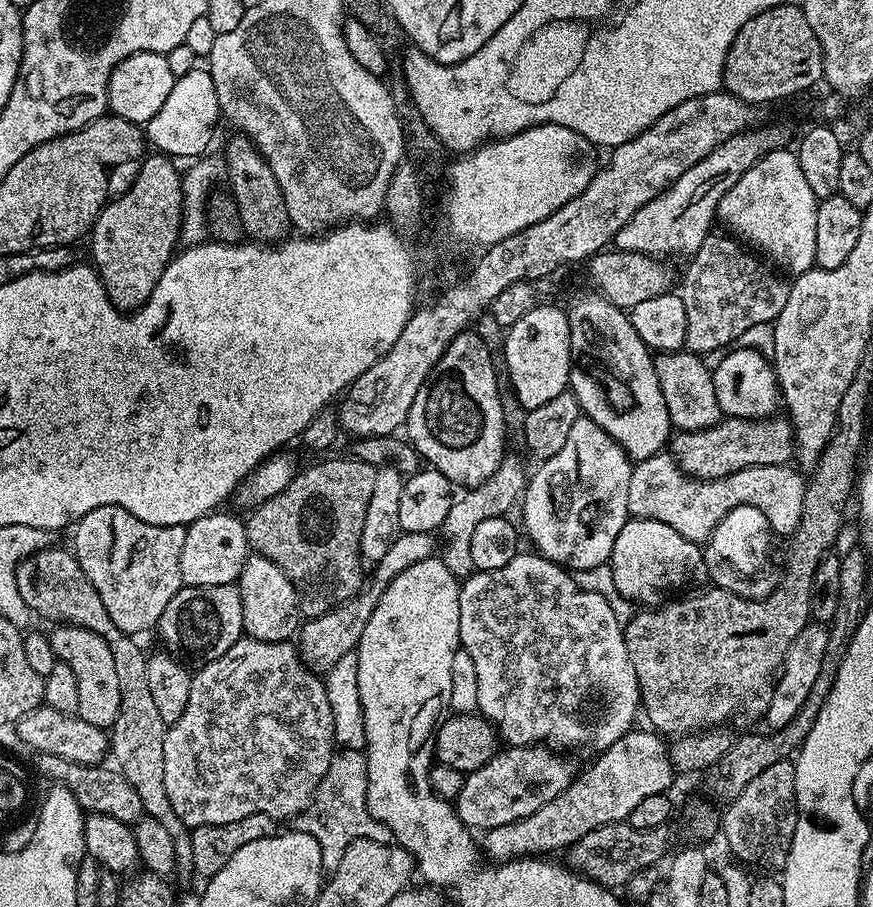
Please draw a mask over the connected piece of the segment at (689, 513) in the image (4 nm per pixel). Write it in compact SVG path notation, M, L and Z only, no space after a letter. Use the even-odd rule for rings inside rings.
M661 450L650 458L632 464L630 495L626 498L628 514L638 520L666 522L666 526L674 526L682 538L704 542L714 526L718 526L718 522L730 514L730 510L738 506L754 506L754 510L762 510L773 533L782 532L788 536L802 518L806 480L799 474L795 467L788 464L771 464L750 466L717 480L695 480L681 470L671 451Z

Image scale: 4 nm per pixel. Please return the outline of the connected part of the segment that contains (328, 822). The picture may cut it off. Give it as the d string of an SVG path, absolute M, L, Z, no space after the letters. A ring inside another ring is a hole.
M340 751L335 753L322 782L316 787L312 803L294 820L295 827L299 831L310 834L318 842L318 846L322 850L322 866L325 873L328 874L335 870L338 862L342 862L342 854L346 854L346 846L350 846L355 840L373 840L383 844L393 843L391 830L386 825L377 822L370 814L368 803L362 794L356 796L356 804L336 804L336 788L340 788L344 784L343 778L340 777L340 764L348 764L352 760L351 754L348 753L351 751Z

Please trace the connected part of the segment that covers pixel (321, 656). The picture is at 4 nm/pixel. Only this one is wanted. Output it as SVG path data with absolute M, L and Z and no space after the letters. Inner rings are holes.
M431 531L405 532L396 537L396 541L382 554L382 558L371 569L370 579L361 587L360 591L344 604L331 608L326 614L305 619L298 629L298 653L305 668L316 674L326 674L346 654L355 652L360 646L362 630L366 630L366 622L370 622L370 614L378 602L378 598L388 589L388 584L406 566L414 566L414 562L427 560L433 555L436 540Z

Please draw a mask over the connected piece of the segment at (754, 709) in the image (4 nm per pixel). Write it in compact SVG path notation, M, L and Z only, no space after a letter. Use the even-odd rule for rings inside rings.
M708 586L705 592L697 596L683 596L669 599L659 606L645 607L623 625L626 650L640 687L642 712L653 724L649 725L665 737L679 738L719 729L735 716L749 716L752 720L760 716L761 719L770 706L774 677L783 665L784 655L790 650L794 638L798 638L798 634L802 634L804 627L810 623L810 602L794 602L790 604L790 610L786 606L770 634L750 634L750 642L746 642L744 634L734 634L736 602L730 600L730 592Z

